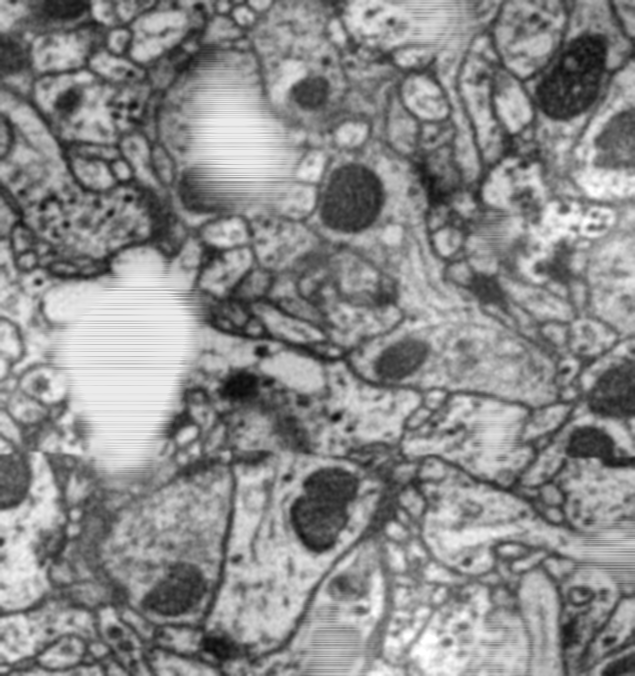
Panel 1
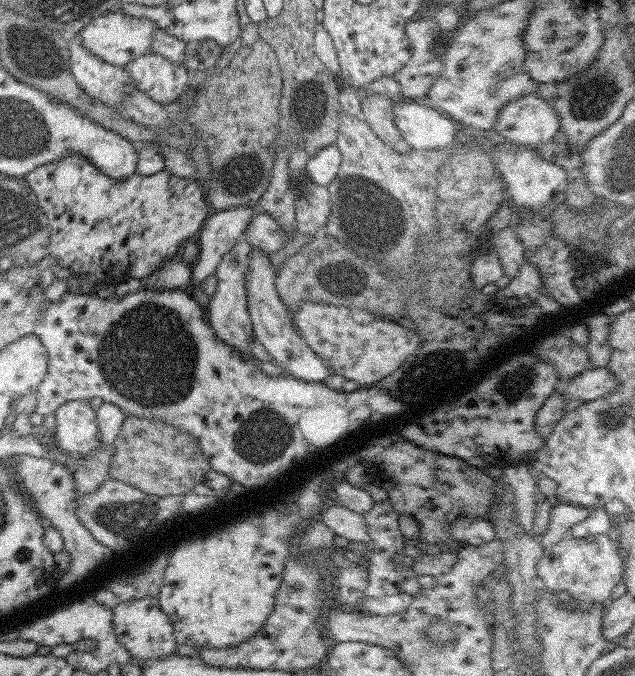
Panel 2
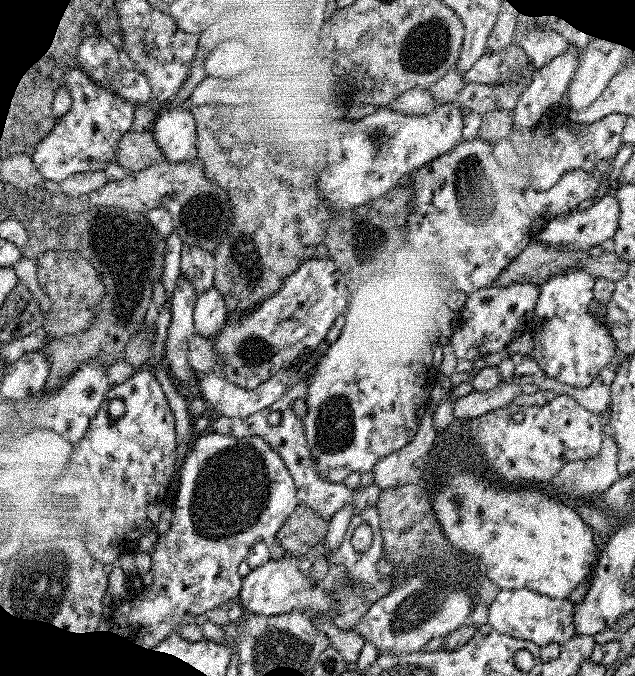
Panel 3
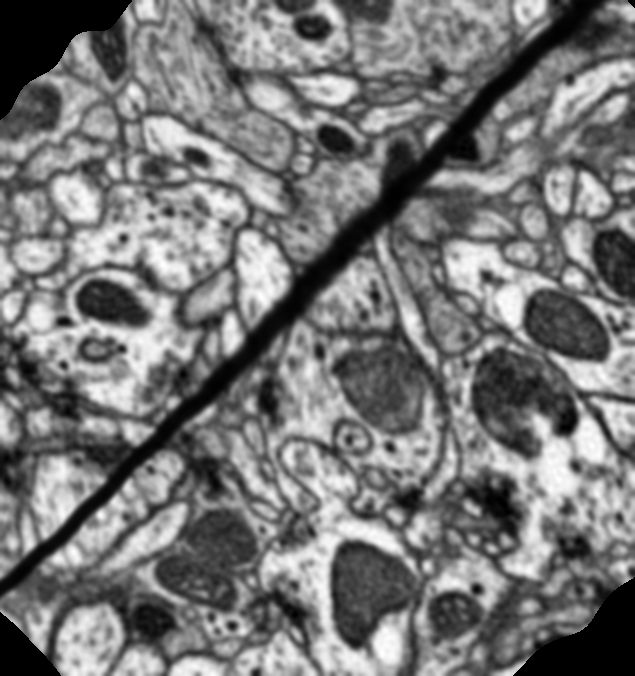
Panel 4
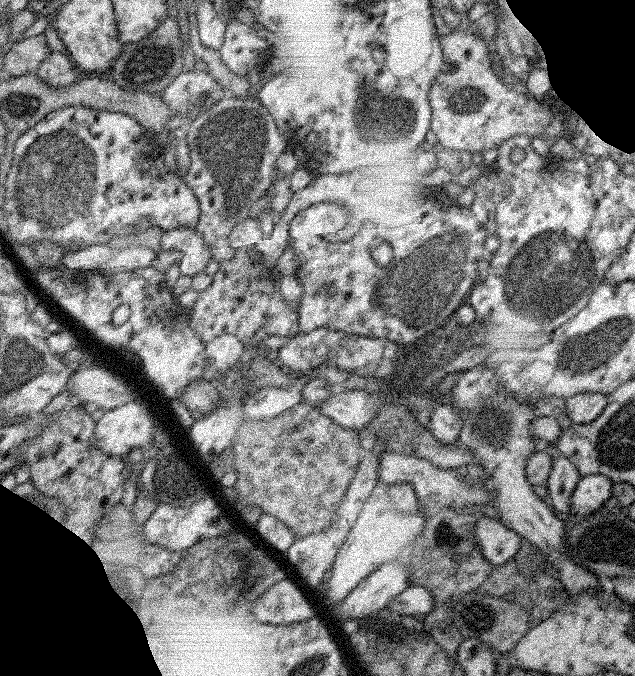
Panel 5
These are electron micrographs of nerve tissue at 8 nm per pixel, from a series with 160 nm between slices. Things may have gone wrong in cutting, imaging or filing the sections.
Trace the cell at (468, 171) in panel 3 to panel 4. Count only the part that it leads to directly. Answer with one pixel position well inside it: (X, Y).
(178, 230)

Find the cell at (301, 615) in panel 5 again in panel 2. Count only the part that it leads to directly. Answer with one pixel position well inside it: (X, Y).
(528, 121)

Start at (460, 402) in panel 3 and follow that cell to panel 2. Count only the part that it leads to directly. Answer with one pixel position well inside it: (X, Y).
(347, 524)

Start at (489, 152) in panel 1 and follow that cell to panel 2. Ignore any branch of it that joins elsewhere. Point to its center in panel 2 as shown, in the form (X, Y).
(483, 77)

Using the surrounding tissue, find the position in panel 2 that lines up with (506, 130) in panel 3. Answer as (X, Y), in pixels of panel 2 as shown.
(591, 377)

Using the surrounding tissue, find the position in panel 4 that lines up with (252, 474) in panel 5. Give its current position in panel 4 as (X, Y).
(290, 211)

